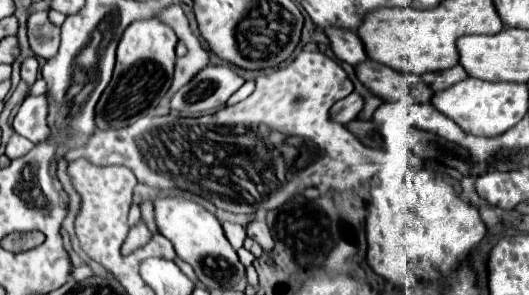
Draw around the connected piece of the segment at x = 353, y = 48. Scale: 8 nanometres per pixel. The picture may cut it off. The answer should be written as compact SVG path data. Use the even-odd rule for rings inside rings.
M324 28L324 34L330 40L330 48L336 54L338 60L348 62L352 66L360 64L366 60L364 46L354 30L340 30L340 28Z

